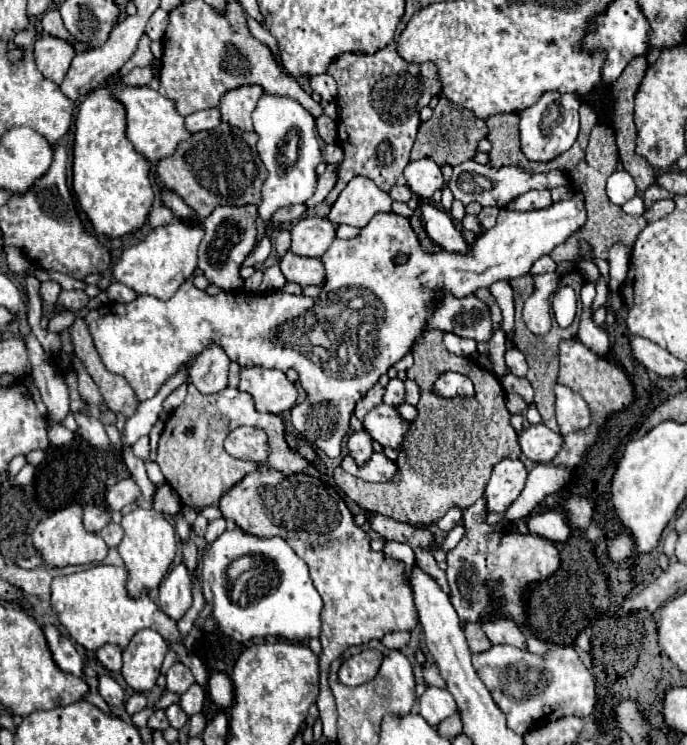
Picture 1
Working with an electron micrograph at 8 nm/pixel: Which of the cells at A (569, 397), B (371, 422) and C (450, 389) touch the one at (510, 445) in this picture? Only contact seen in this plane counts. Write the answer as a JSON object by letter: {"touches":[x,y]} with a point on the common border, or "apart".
{"A":"apart","B":{"touches":[405,437]},"C":{"touches":[458,373]}}

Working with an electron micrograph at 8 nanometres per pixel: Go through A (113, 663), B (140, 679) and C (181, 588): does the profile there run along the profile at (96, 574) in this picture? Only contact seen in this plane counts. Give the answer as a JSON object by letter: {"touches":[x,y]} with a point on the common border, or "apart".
{"A":{"touches":[108,643]},"B":{"touches":[143,629]},"C":{"touches":[164,612]}}

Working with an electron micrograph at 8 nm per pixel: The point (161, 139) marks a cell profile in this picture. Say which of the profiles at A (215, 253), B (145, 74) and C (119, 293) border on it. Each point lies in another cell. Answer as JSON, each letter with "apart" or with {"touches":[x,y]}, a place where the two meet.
{"A":"apart","B":{"touches":[134,86]},"C":"apart"}

